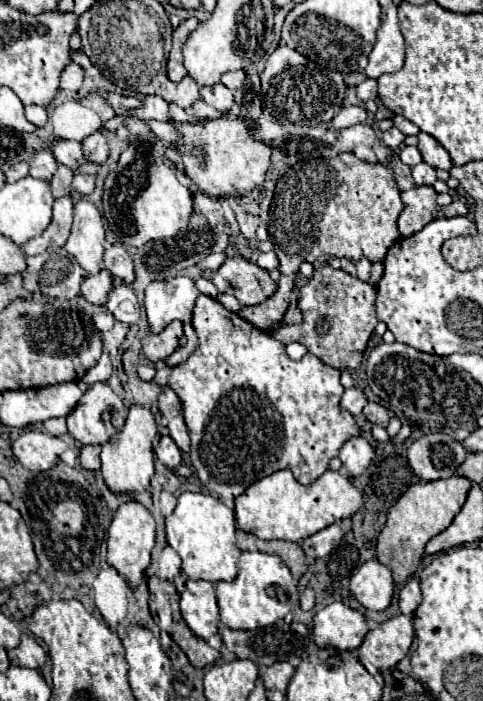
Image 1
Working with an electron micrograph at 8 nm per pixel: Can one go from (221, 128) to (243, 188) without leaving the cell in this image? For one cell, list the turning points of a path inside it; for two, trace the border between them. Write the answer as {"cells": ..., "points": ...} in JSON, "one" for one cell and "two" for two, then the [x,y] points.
{"cells":"one","points":[[235,158]]}

